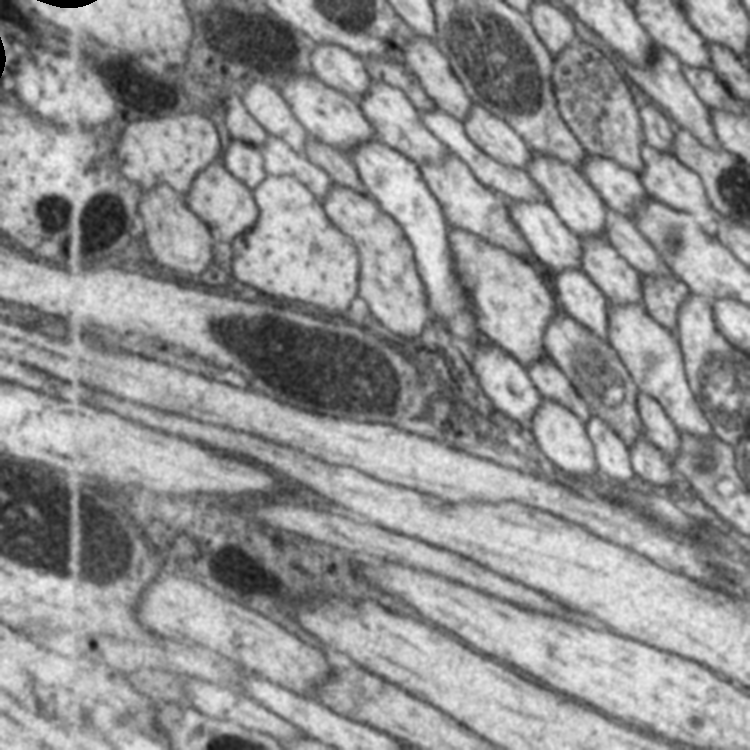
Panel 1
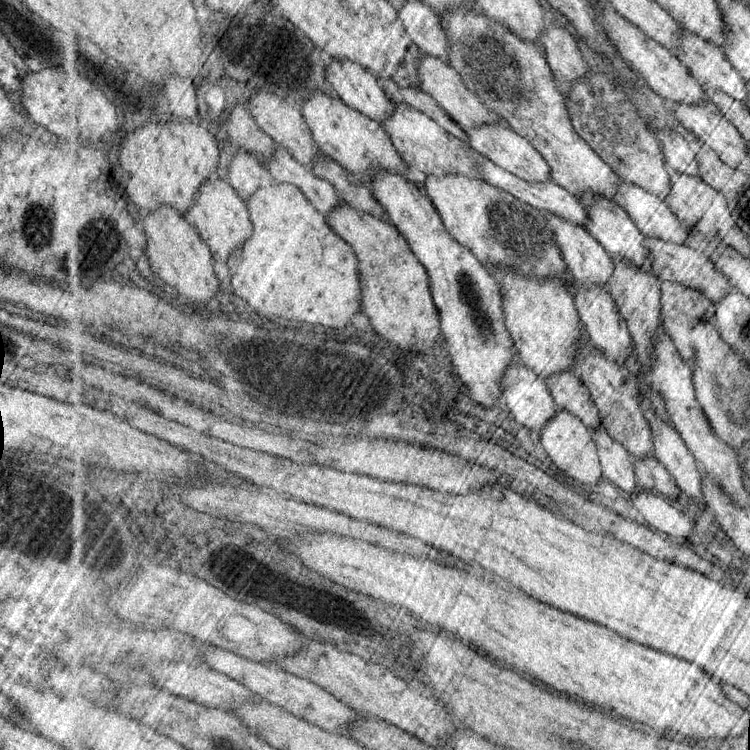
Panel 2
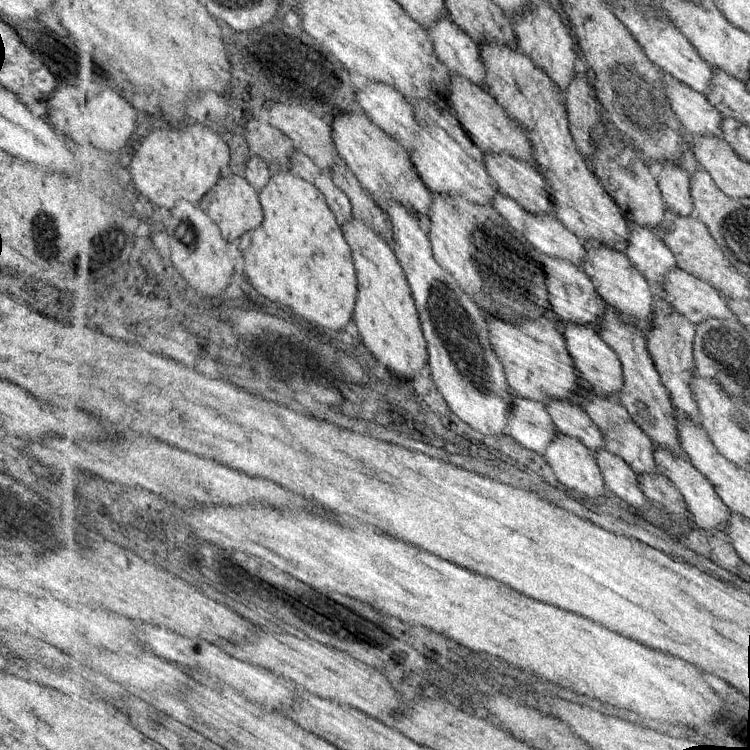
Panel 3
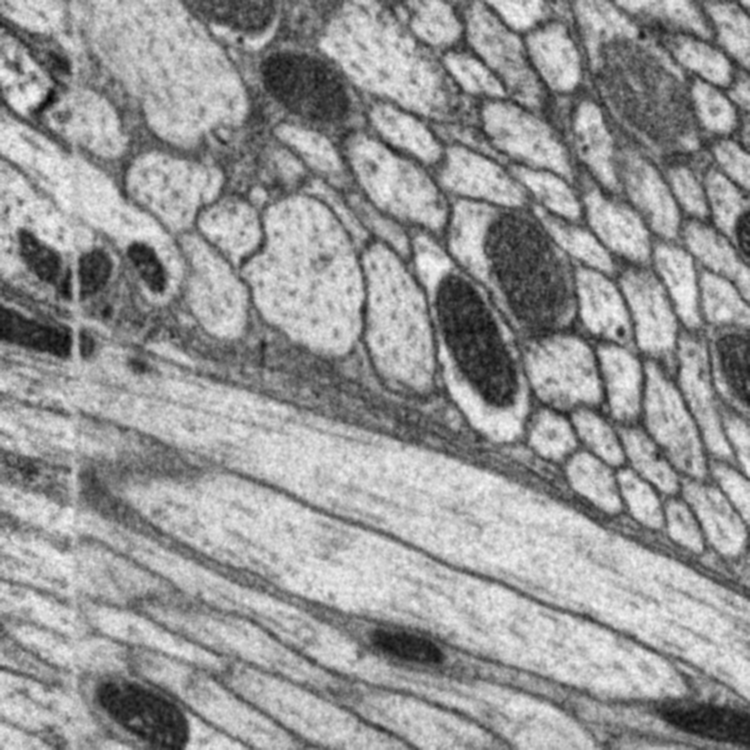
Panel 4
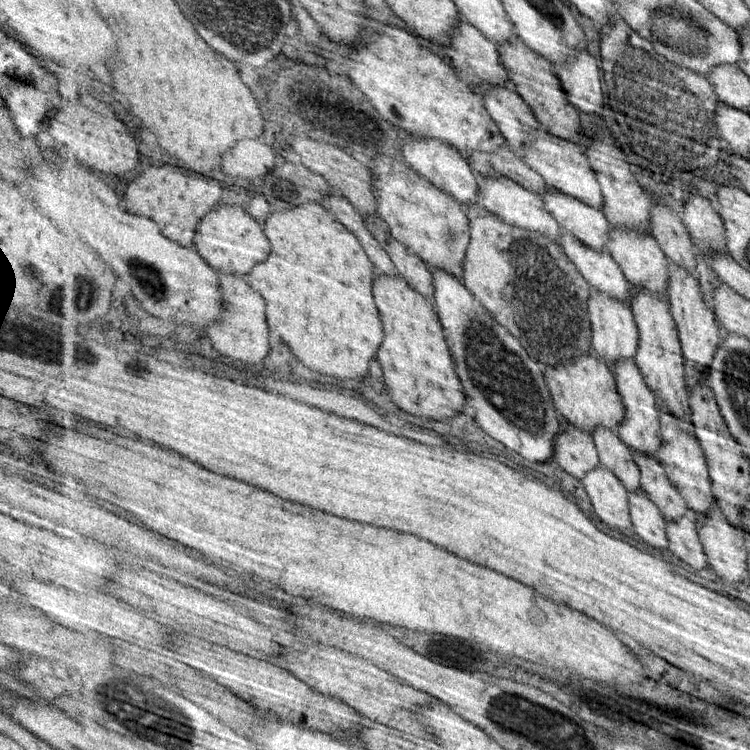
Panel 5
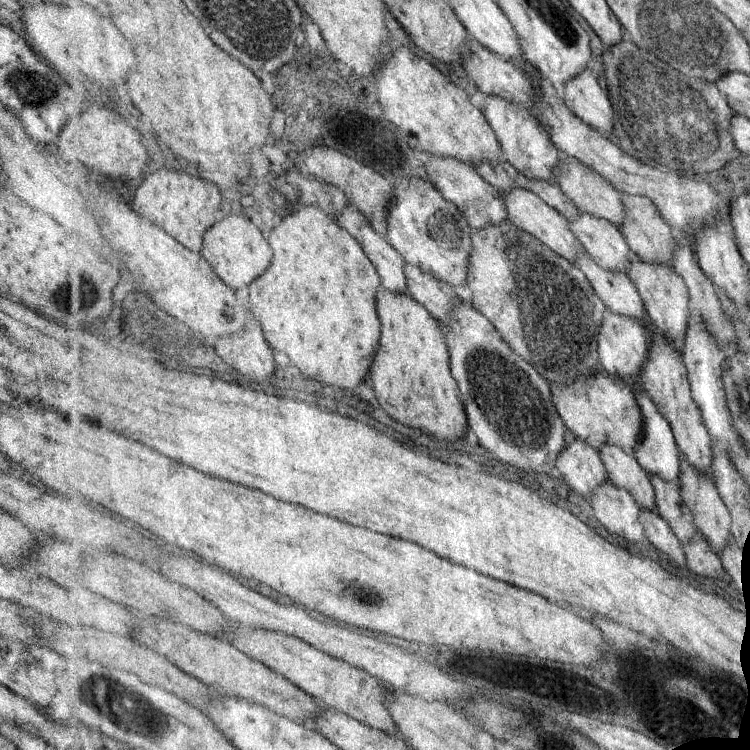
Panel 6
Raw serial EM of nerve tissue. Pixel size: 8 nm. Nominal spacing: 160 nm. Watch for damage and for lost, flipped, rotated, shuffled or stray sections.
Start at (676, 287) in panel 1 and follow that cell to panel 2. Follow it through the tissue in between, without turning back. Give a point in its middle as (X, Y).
(683, 308)

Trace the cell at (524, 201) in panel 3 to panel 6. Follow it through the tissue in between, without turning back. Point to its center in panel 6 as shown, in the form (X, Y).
(601, 239)

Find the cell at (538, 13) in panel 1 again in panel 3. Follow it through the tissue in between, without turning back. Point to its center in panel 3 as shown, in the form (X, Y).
(581, 100)

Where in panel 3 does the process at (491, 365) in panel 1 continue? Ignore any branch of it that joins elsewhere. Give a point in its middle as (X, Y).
(531, 422)

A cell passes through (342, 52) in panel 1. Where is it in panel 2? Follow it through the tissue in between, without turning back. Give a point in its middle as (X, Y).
(358, 86)

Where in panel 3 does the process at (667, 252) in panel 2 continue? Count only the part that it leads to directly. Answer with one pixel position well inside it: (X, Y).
(691, 295)

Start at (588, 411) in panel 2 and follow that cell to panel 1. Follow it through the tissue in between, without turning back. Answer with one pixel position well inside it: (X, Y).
(552, 383)

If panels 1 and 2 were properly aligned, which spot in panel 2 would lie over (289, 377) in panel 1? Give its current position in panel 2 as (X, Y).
(287, 388)

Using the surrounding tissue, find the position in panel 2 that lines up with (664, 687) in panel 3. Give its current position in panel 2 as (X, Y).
(664, 690)

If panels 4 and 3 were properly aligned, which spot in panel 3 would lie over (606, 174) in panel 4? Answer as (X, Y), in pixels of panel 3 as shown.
(600, 188)

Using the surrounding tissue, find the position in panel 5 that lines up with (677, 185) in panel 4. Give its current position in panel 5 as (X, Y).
(679, 187)

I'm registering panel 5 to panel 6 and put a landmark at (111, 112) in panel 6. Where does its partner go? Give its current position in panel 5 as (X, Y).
(108, 116)

